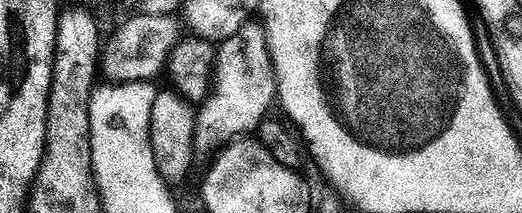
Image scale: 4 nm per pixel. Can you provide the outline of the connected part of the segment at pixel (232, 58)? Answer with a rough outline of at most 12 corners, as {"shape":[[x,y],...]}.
{"shape":[[264,26],[219,43],[194,148],[260,128],[277,94]]}

